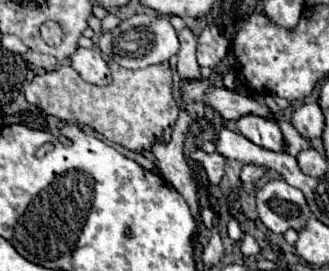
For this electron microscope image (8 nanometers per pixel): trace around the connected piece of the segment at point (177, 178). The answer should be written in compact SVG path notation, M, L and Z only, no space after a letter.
M180 111L180 117L178 117L178 123L176 123L176 129L172 133L172 139L170 143L154 143L154 147L150 147L152 155L156 157L158 161L158 169L162 173L162 177L186 199L186 203L190 205L190 211L198 223L198 229L200 229L200 207L198 207L198 187L196 187L196 181L192 179L192 173L190 173L190 167L184 159L184 139L186 139L186 133L190 129L190 117L186 111Z

